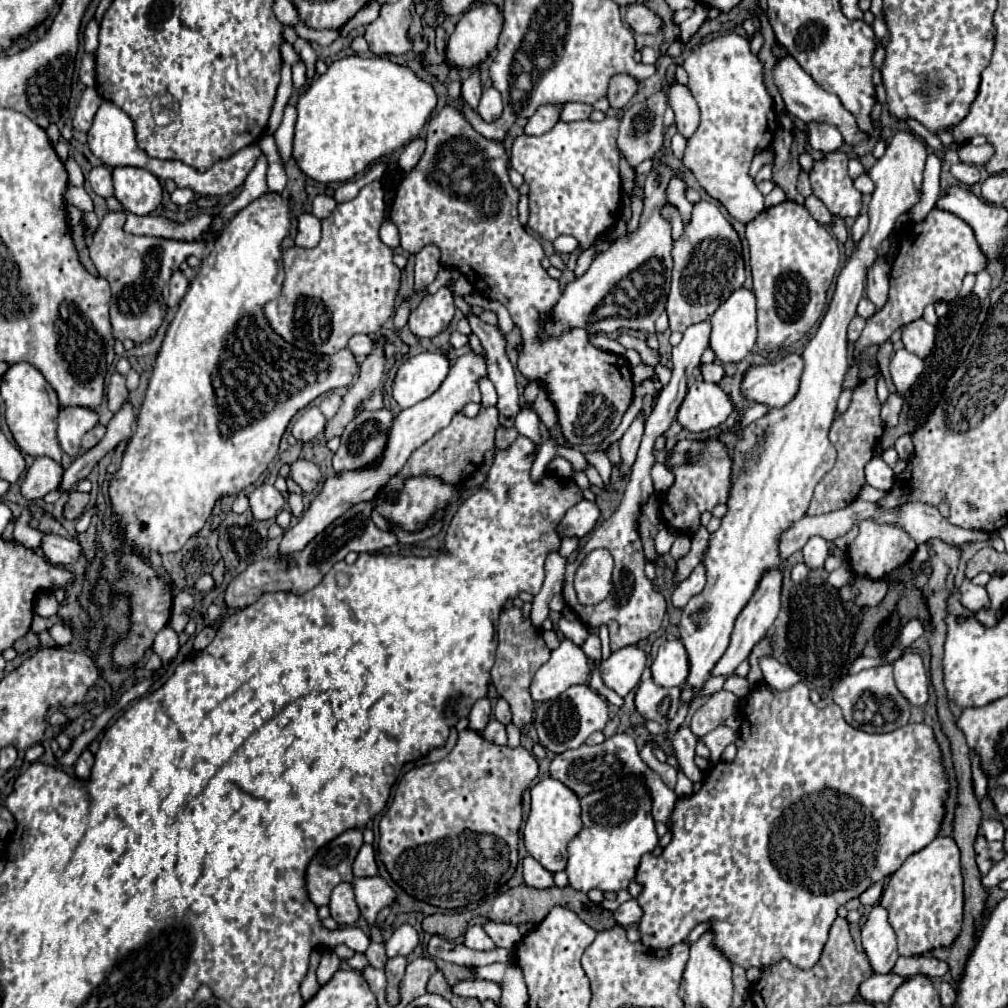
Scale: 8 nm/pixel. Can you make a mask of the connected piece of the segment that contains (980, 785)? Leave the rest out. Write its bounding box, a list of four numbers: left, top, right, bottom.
[971,757,987,799]

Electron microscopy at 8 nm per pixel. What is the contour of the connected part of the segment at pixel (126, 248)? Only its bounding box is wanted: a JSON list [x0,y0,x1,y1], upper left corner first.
[89,211,209,343]

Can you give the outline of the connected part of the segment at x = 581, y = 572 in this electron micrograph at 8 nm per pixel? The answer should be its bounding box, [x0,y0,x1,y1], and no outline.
[575,549,613,605]

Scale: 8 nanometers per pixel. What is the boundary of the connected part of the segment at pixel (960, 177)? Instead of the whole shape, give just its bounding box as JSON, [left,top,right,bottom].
[951,163,979,187]

